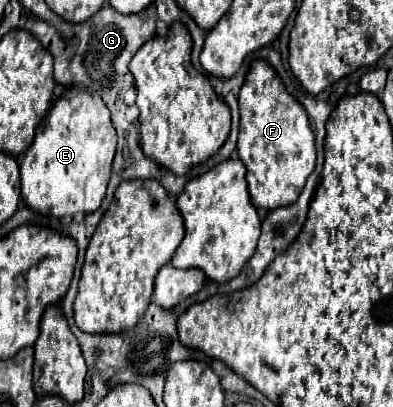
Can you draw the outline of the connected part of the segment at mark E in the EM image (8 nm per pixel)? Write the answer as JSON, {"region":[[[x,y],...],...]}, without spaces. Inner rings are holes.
{"region":[[[78,90],[70,98],[58,98],[54,108],[48,112],[42,126],[36,130],[36,138],[32,146],[26,150],[26,156],[20,164],[20,180],[22,180],[22,198],[24,202],[40,212],[56,218],[74,216],[78,212],[90,214],[100,208],[102,198],[106,194],[106,186],[110,180],[112,158],[116,152],[116,130],[110,122],[110,110],[102,102],[102,98],[92,90]]]}

